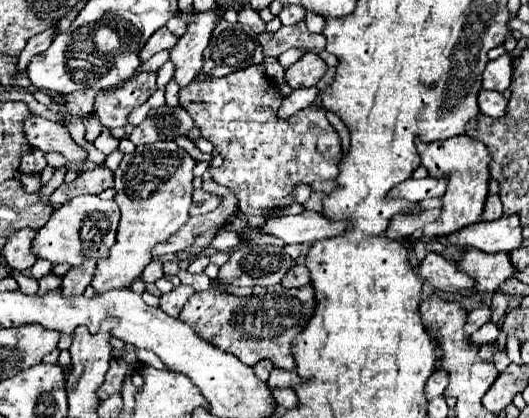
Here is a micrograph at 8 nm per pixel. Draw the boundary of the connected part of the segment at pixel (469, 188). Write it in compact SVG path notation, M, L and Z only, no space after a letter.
M456 135L444 141L432 141L432 143L424 143L418 139L418 151L422 157L422 165L428 169L428 175L446 181L446 193L440 197L442 199L440 217L434 223L412 233L412 241L418 243L414 245L414 253L418 259L422 259L426 253L434 251L448 257L450 261L456 261L462 255L462 249L454 249L454 251L444 249L444 245L438 245L436 237L454 233L454 229L462 229L466 227L466 223L476 223L480 219L482 205L488 193L488 179L490 179L488 163L492 161L492 155L482 141L470 135Z

